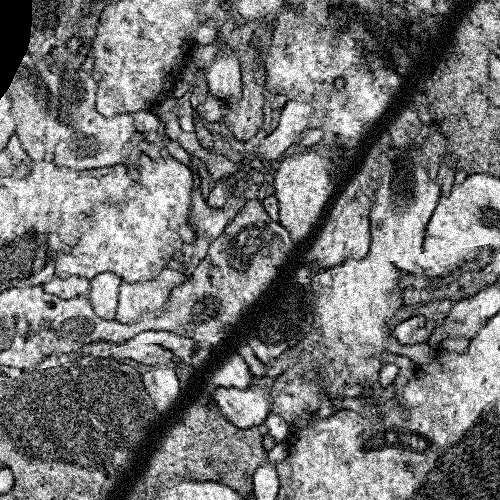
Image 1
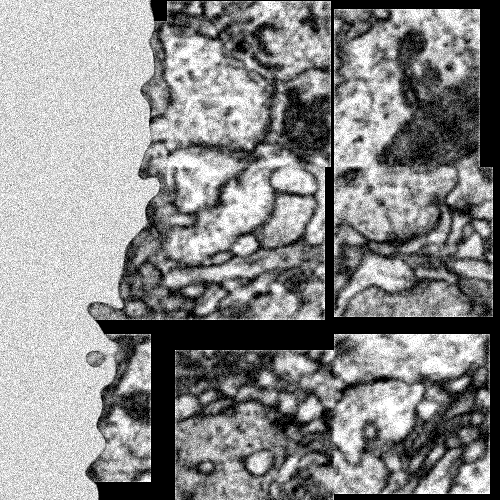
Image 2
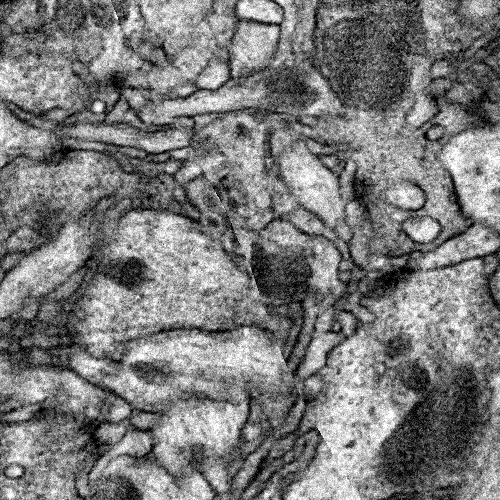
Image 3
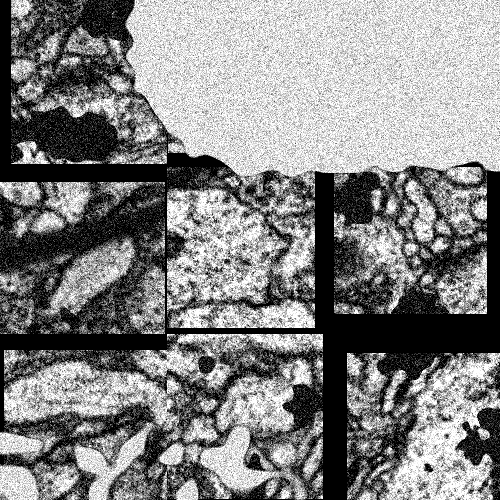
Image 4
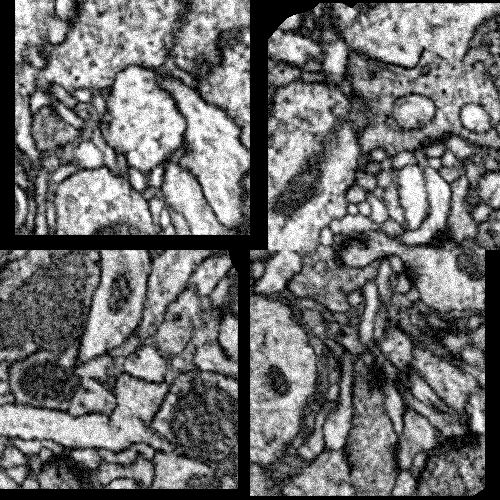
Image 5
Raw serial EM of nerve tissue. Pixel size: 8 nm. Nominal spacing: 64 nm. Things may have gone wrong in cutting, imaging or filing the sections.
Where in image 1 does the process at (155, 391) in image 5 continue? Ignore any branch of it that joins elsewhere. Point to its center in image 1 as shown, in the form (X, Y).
(152, 298)

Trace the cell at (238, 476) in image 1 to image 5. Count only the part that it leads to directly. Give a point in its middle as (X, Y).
(32, 316)

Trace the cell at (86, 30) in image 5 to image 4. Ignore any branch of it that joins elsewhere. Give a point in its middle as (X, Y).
(363, 402)

